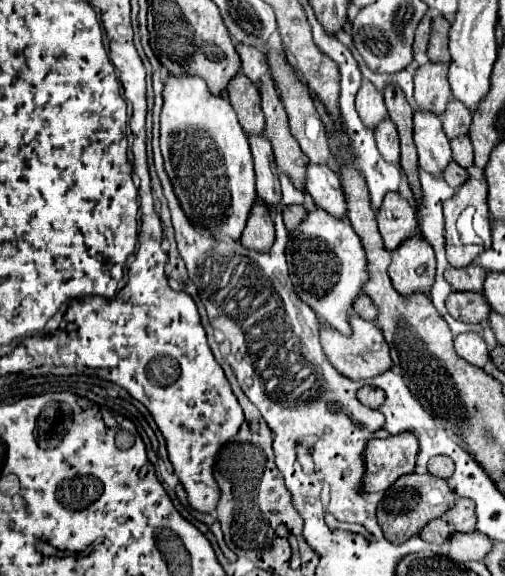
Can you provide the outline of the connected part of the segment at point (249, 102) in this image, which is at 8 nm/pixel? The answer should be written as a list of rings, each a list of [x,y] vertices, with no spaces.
[[[243,74],[235,78],[235,82],[229,84],[227,88],[229,102],[239,118],[241,128],[249,136],[263,136],[265,132],[265,116],[261,110],[261,96],[255,84],[247,80]]]

